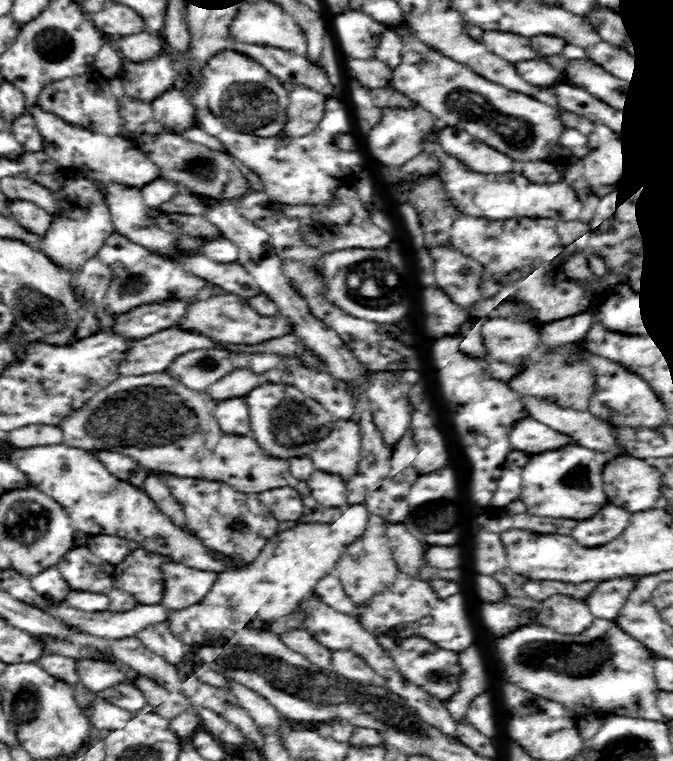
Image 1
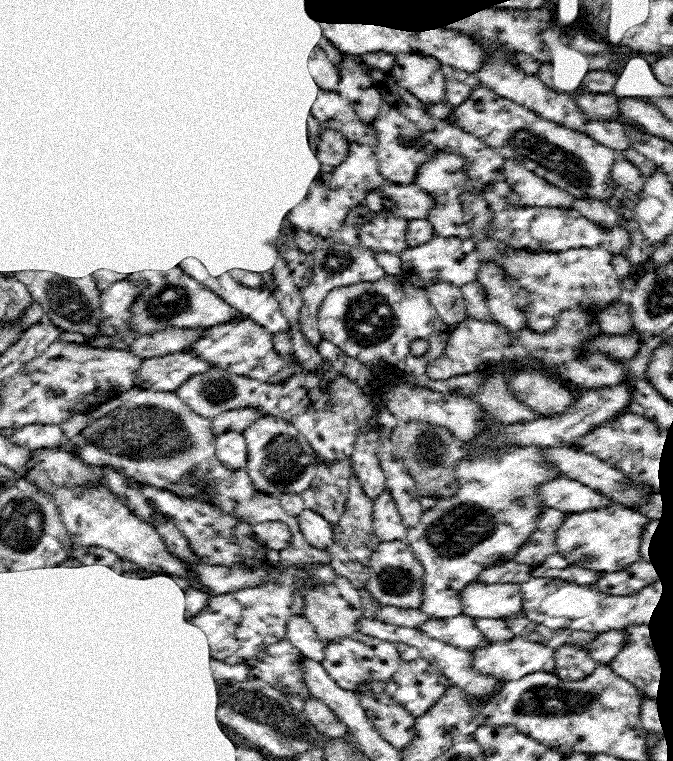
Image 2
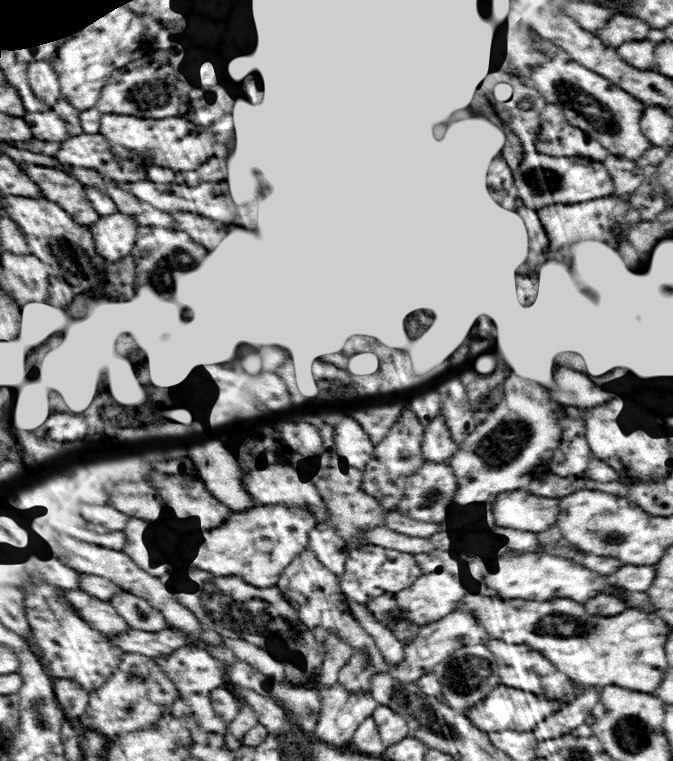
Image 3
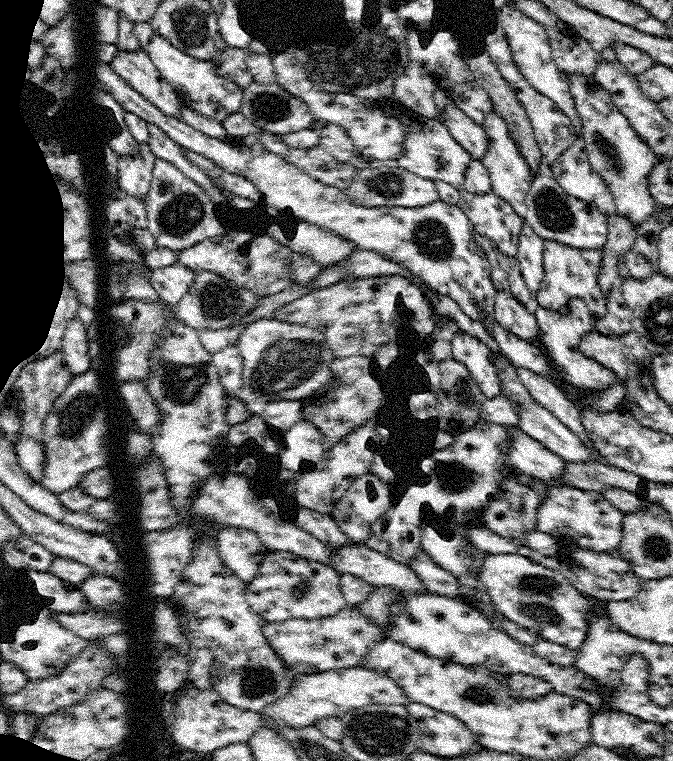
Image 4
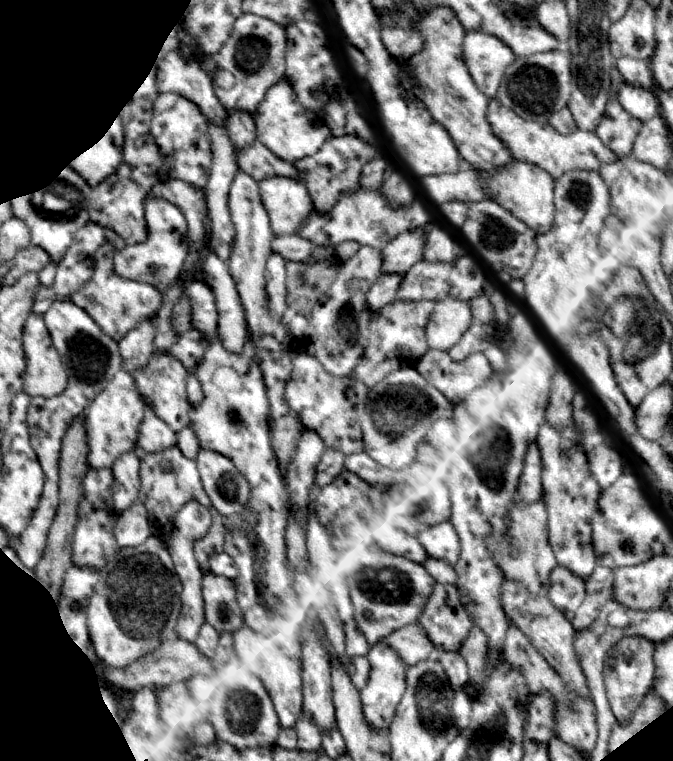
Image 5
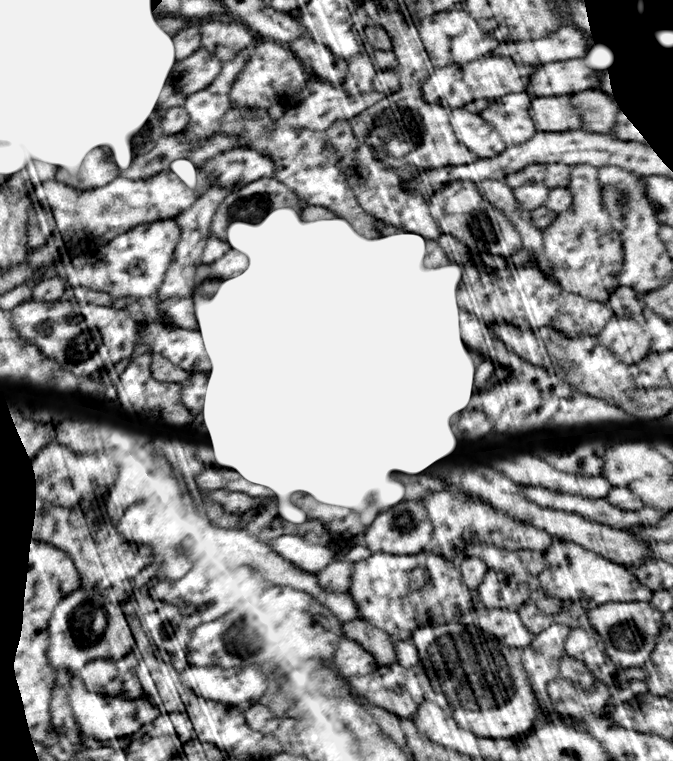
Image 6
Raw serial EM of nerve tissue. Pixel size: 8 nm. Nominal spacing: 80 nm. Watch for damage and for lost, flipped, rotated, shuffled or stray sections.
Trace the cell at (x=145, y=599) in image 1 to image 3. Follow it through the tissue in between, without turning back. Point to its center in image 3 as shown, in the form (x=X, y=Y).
(x=139, y=500)

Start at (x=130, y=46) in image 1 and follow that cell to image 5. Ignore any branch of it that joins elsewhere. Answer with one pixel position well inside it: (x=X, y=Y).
(x=172, y=700)

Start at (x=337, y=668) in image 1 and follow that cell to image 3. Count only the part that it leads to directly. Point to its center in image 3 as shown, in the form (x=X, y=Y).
(x=337, y=653)

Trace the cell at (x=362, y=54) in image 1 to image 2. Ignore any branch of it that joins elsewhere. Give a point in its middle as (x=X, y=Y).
(x=417, y=73)

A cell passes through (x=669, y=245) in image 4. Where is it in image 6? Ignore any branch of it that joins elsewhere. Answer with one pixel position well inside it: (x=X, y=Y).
(x=99, y=676)

